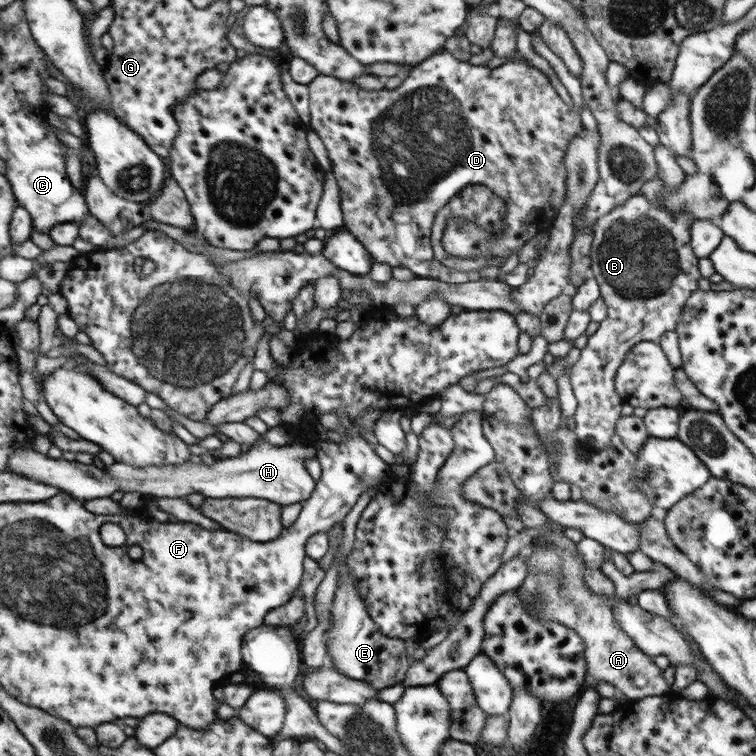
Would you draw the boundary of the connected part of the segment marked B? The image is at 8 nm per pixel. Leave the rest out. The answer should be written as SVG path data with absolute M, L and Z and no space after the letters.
M641 192L626 199L607 215L598 218L593 227L590 273L600 287L601 298L608 307L608 316L599 322L595 333L588 337L580 358L569 371L569 380L577 400L573 416L579 441L591 449L602 449L612 442L616 422L622 416L622 398L615 389L615 375L628 351L643 341L655 341L668 331L674 331L682 319L687 301L698 289L701 278L699 258L691 248L691 227L695 217L690 211L668 211Z

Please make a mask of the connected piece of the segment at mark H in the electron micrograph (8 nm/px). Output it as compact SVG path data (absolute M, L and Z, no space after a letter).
M264 436L256 439L247 452L241 452L237 457L227 459L217 459L214 465L208 466L204 463L188 461L182 465L152 465L150 467L134 466L132 464L116 462L109 467L100 468L95 463L84 464L79 461L70 461L65 459L50 458L47 454L42 454L34 448L16 450L10 459L10 472L16 472L20 476L28 476L36 482L52 484L63 491L72 493L75 498L95 499L100 497L110 497L114 492L140 492L145 498L182 498L190 496L197 492L207 497L219 499L231 499L232 497L248 498L260 497L271 500L282 506L294 504L296 502L306 502L311 498L312 491L315 488L316 481L307 472L304 462L307 458L317 457L317 449L312 444L288 443L283 446L270 445Z

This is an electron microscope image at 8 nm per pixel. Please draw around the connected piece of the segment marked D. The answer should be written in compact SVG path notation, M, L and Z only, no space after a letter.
M444 48L440 53L423 60L419 65L413 65L408 76L395 89L384 88L368 91L354 83L320 74L307 85L310 98L309 123L312 125L312 130L322 139L328 151L328 157L332 161L331 173L336 177L341 196L343 228L358 238L364 249L373 258L374 263L388 264L392 268L407 267L417 277L435 279L444 283L472 282L474 280L472 274L466 274L466 272L452 274L450 268L446 268L442 262L437 261L433 256L433 249L430 245L431 229L435 224L436 214L443 210L452 197L471 184L484 184L504 200L506 210L508 210L504 215L506 226L503 228L503 233L493 233L487 232L485 228L481 228L474 221L468 221L468 219L462 217L448 217L448 224L442 239L443 248L447 254L463 259L474 259L489 252L494 257L507 259L512 253L519 255L522 247L540 233L540 226L544 226L544 224L546 226L552 225L554 218L559 214L560 206L564 204L564 198L566 198L566 165L564 165L566 153L564 152L566 152L566 146L568 146L570 138L580 132L580 118L570 110L570 106L568 106L568 112L566 112L566 104L558 98L554 88L550 88L550 82L548 82L546 74L542 74L540 68L536 68L528 62L528 59L512 59L510 63L504 63L500 67L489 68L480 64L471 64L469 60L460 60L460 56L456 56L456 52L449 52Z

